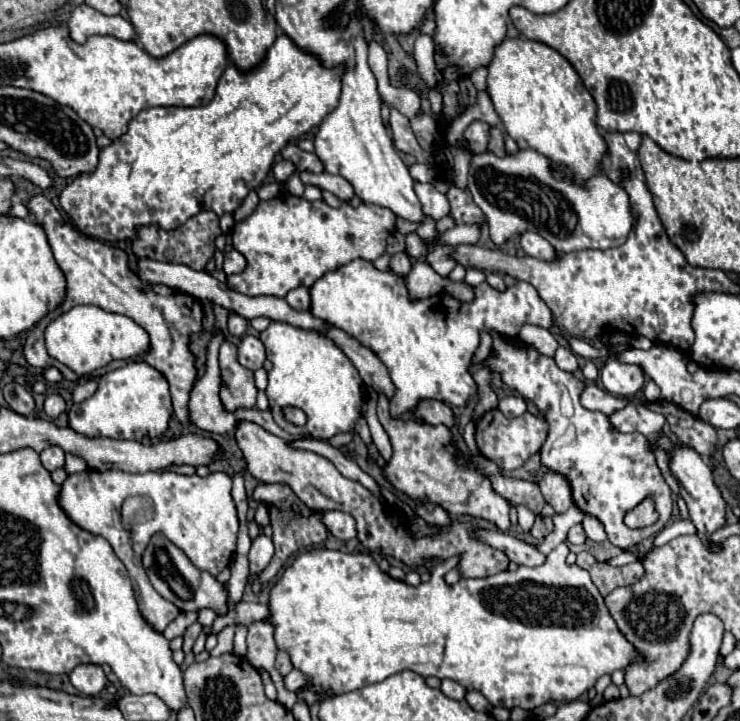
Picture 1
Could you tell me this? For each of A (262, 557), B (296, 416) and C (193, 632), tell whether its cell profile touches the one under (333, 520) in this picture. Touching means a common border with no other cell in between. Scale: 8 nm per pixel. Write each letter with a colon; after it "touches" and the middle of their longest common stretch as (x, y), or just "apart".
A: apart
B: apart
C: apart

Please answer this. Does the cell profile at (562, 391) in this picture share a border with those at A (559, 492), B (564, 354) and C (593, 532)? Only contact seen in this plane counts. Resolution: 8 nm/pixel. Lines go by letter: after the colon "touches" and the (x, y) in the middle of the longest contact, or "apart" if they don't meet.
A: touches (567, 479)
B: touches (560, 368)
C: touches (600, 522)

